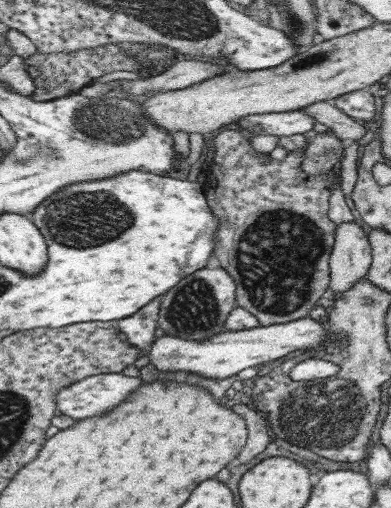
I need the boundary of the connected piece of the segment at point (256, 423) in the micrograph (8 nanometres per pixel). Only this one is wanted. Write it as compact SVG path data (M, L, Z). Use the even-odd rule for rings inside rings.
M238 404L238 406L235 405L233 408L247 420L249 428L247 445L237 460L237 462L246 464L252 458L256 458L258 454L262 454L266 450L266 446L272 442L272 436L270 436L270 430L268 430L270 422L266 422L251 404L248 404L248 406L246 404Z

